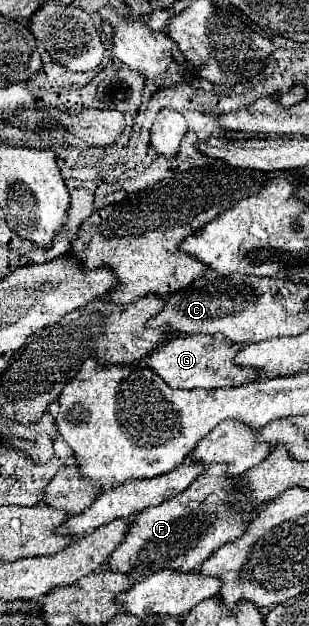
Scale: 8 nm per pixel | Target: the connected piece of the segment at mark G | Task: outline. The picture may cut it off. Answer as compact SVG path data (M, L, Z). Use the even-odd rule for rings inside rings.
M171 336L165 346L155 350L145 364L153 368L171 388L195 389L239 386L245 382L245 372L251 368L235 368L231 364L239 344L223 344L223 340L211 340L211 336Z

